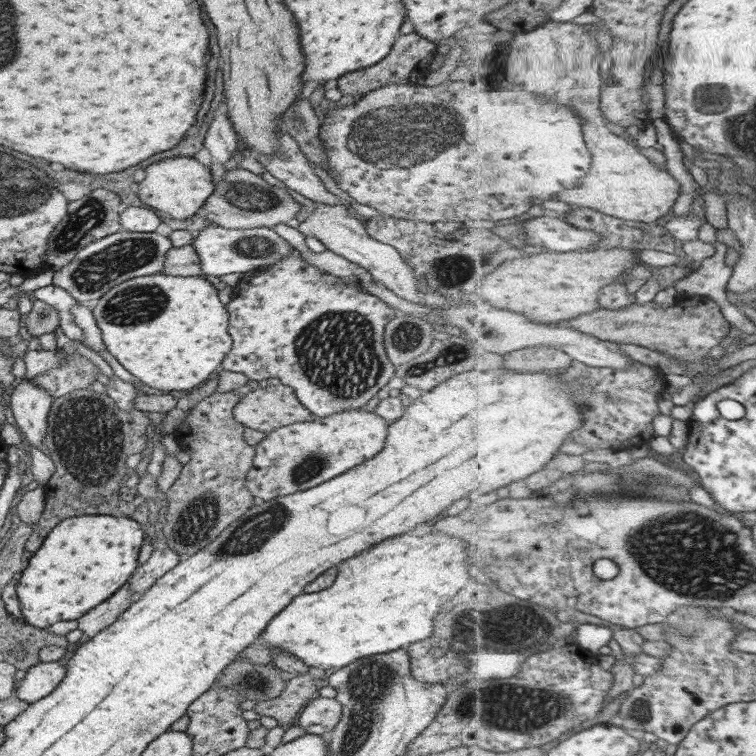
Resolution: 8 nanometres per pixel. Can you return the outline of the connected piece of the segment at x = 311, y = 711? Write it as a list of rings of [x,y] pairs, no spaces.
[[[316,697],[309,700],[295,720],[306,734],[328,734],[340,720],[340,704],[335,698]]]

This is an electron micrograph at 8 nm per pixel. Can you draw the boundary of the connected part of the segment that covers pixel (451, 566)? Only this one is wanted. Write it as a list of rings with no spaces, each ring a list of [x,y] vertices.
[[[409,533],[400,534],[395,538],[387,538],[366,548],[361,551],[357,556],[353,556],[340,562],[337,565],[338,571],[336,577],[331,583],[331,586],[325,587],[323,590],[319,590],[314,593],[302,593],[296,595],[291,599],[291,602],[280,610],[276,615],[265,625],[262,633],[257,638],[261,644],[267,646],[269,649],[278,648],[283,652],[288,652],[291,656],[296,656],[303,664],[311,666],[311,668],[321,668],[321,670],[329,673],[332,670],[343,668],[349,663],[353,663],[358,658],[365,658],[373,654],[388,653],[392,650],[405,649],[408,644],[417,642],[417,640],[423,640],[427,638],[433,628],[431,628],[431,620],[439,606],[445,604],[459,588],[461,588],[461,542],[457,538],[443,538],[443,536],[437,536],[437,534],[425,534],[425,536],[411,536]]]

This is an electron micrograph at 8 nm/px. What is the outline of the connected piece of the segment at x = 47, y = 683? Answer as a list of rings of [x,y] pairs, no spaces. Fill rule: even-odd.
[[[57,661],[37,663],[28,668],[11,695],[25,703],[39,701],[57,686],[64,674],[64,666]]]

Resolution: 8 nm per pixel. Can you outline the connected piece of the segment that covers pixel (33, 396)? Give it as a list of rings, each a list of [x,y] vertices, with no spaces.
[[[25,378],[5,398],[22,438],[43,450],[42,440],[47,432],[47,415],[52,396],[31,379]]]

